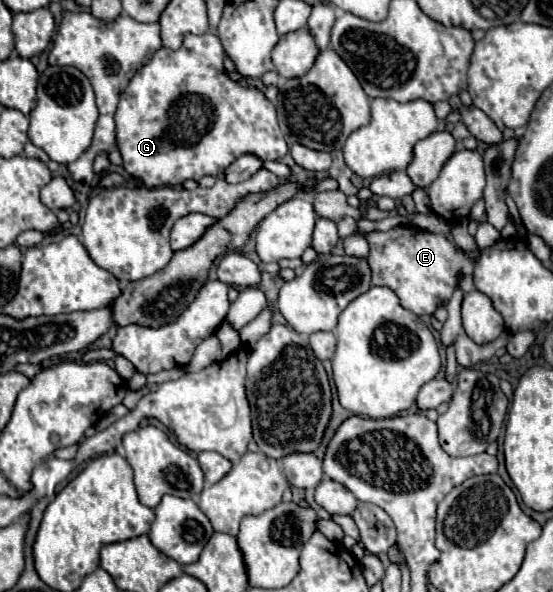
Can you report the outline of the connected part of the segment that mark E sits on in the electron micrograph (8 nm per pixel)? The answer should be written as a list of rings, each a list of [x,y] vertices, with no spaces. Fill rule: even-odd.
[[[397,225],[387,233],[369,233],[367,235],[371,253],[367,257],[369,267],[371,267],[371,281],[373,285],[385,285],[389,287],[397,297],[399,303],[413,311],[415,315],[431,315],[439,305],[447,305],[447,301],[451,299],[453,291],[455,291],[455,283],[459,279],[459,275],[471,275],[473,273],[473,263],[471,259],[455,245],[455,241],[451,241],[445,235],[437,235],[437,233],[429,233],[417,227],[409,227],[409,225]]]

